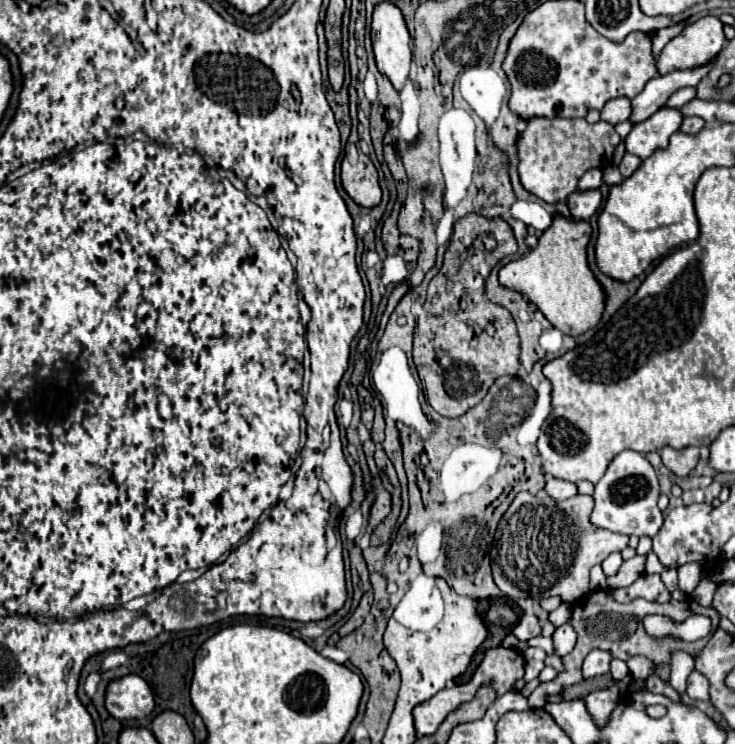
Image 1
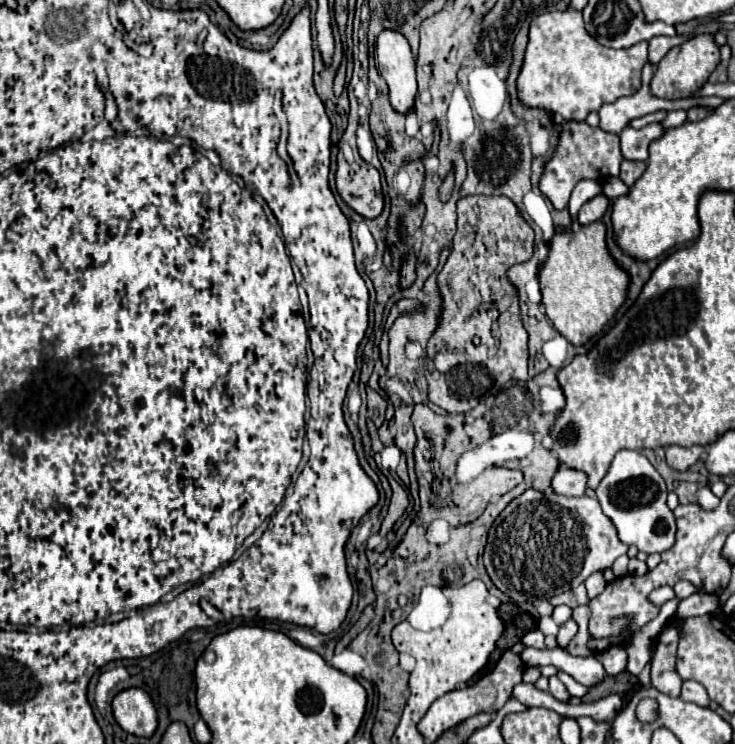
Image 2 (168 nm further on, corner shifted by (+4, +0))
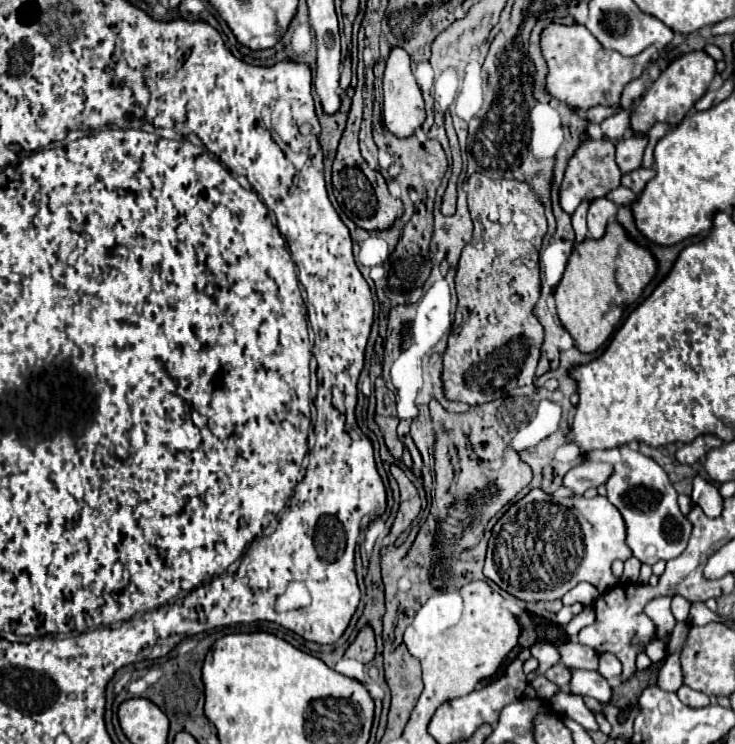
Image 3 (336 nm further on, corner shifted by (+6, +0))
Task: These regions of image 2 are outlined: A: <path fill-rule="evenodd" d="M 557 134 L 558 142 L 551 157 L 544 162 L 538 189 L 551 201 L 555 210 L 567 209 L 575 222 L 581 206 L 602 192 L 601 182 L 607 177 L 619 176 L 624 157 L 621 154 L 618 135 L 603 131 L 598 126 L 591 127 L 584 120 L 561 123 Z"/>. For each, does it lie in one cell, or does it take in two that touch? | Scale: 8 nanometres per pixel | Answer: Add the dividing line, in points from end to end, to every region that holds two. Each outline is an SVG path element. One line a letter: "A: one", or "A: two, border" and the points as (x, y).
A: two, border (600, 182), (595, 178), (583, 178), (580, 180), (570, 192), (566, 208)

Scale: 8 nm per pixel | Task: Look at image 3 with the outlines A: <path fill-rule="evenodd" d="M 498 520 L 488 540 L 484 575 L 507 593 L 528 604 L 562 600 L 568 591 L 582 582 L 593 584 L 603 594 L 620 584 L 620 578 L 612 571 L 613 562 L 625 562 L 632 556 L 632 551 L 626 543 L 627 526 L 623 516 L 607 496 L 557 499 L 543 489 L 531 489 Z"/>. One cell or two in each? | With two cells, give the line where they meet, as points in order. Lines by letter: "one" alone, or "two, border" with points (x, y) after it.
A: one

